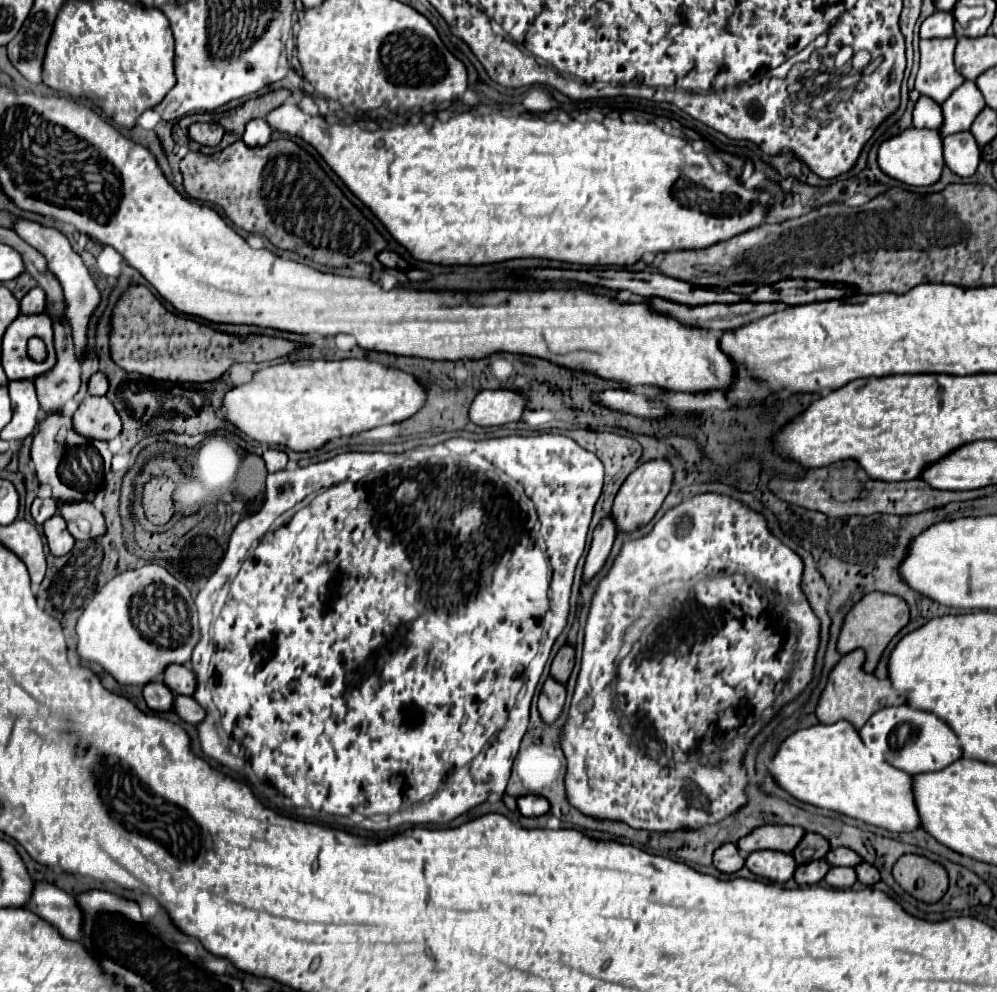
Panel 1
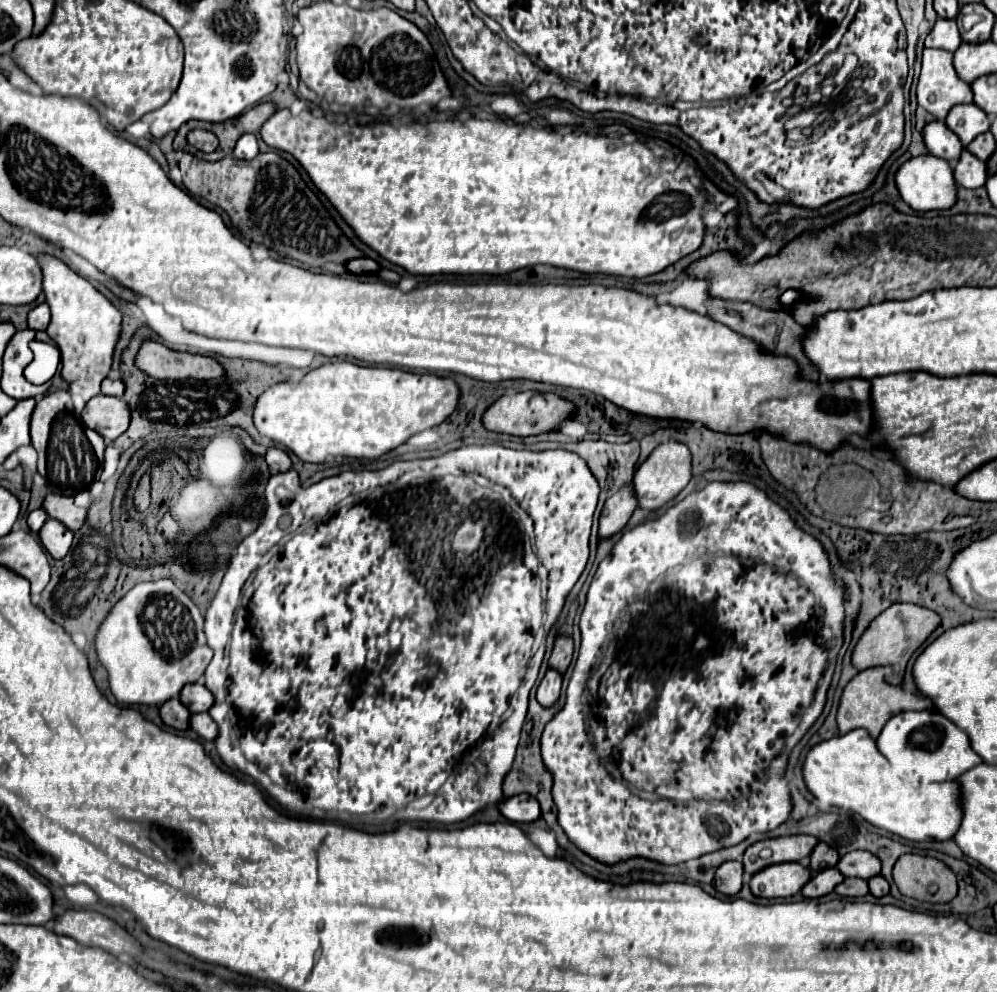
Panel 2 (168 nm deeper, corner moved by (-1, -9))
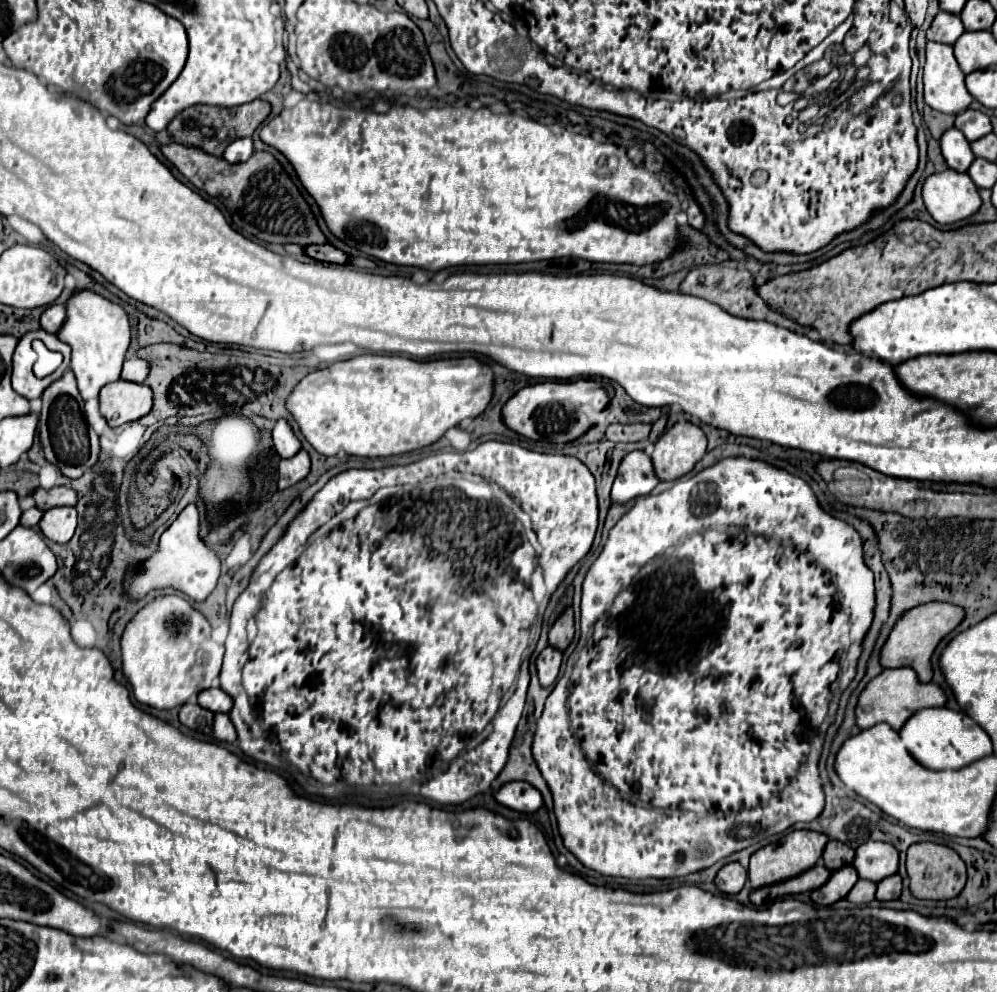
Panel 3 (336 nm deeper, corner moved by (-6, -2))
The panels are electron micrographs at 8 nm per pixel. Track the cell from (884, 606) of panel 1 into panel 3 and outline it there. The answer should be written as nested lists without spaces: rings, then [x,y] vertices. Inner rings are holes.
[[[931,602],[931,604],[923,604],[919,608],[913,608],[911,612],[907,612],[907,616],[903,616],[903,620],[899,620],[899,624],[895,624],[889,640],[885,642],[885,646],[881,650],[883,668],[909,666],[909,668],[915,668],[921,682],[931,682],[931,678],[933,678],[931,656],[933,656],[937,644],[949,632],[953,632],[961,624],[963,618],[965,618],[965,610],[961,606],[955,606],[955,604]]]

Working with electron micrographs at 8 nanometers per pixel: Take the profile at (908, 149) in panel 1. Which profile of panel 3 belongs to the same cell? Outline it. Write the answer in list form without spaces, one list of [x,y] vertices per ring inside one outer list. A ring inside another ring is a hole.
[[[955,170],[929,176],[923,184],[923,200],[939,224],[961,222],[981,208],[979,190],[969,174]]]

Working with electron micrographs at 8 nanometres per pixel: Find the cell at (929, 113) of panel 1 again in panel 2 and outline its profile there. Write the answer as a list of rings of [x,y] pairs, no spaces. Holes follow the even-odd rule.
[[[930,121],[924,127],[924,143],[928,147],[928,153],[938,155],[950,163],[958,161],[958,155],[962,151],[960,139],[946,127],[944,121]]]

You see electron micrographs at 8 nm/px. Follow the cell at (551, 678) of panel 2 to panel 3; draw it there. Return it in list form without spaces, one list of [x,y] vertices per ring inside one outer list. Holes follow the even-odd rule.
[[[547,646],[539,654],[535,666],[537,666],[537,676],[539,676],[541,686],[553,684],[555,678],[557,678],[557,674],[559,674],[559,666],[561,666],[561,650]]]

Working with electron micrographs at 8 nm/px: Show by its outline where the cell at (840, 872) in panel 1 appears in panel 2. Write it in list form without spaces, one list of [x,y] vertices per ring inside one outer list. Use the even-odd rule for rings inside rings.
[[[846,877],[834,891],[842,897],[864,897],[868,893],[868,883],[858,877]]]

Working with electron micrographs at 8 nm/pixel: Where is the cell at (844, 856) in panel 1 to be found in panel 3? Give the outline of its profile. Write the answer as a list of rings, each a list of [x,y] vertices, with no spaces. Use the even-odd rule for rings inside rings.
[[[865,842],[857,848],[853,866],[859,878],[881,882],[899,870],[899,852],[887,842]]]

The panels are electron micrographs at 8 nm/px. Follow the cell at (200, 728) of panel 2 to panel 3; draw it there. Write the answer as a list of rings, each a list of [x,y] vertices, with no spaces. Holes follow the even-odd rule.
[[[215,714],[215,722],[213,722],[213,736],[221,742],[235,742],[237,740],[237,732],[229,720],[227,714]]]

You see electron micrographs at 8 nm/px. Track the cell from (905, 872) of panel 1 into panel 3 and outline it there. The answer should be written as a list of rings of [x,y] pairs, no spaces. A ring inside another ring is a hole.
[[[919,842],[907,850],[907,874],[911,878],[911,894],[923,900],[955,898],[967,880],[965,862],[959,858],[959,854],[953,848],[935,842]]]

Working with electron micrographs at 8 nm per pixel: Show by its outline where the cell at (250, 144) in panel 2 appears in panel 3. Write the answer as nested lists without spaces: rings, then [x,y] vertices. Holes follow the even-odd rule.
[[[239,138],[225,148],[223,160],[227,160],[229,164],[237,164],[237,162],[245,162],[251,154],[253,154],[251,138]]]

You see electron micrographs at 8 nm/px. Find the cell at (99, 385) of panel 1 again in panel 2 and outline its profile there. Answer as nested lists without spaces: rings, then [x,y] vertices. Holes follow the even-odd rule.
[[[104,379],[102,381],[102,395],[112,395],[112,397],[122,397],[122,381],[120,379]]]

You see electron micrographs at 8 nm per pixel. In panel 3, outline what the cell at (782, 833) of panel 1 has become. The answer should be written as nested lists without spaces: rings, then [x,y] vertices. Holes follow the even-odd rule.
[[[795,830],[787,836],[783,836],[779,842],[769,844],[761,850],[757,850],[751,856],[751,864],[749,864],[749,882],[751,882],[751,890],[763,888],[763,886],[771,886],[771,884],[779,884],[783,880],[795,878],[801,872],[813,868],[817,864],[817,860],[821,858],[825,844],[829,842],[829,838],[821,832],[811,832],[811,830]]]

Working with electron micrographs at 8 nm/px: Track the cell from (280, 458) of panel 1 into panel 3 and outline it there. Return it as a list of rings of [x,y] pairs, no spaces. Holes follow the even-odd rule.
[[[281,418],[273,428],[273,444],[281,458],[291,458],[301,450],[301,442],[285,418]]]

